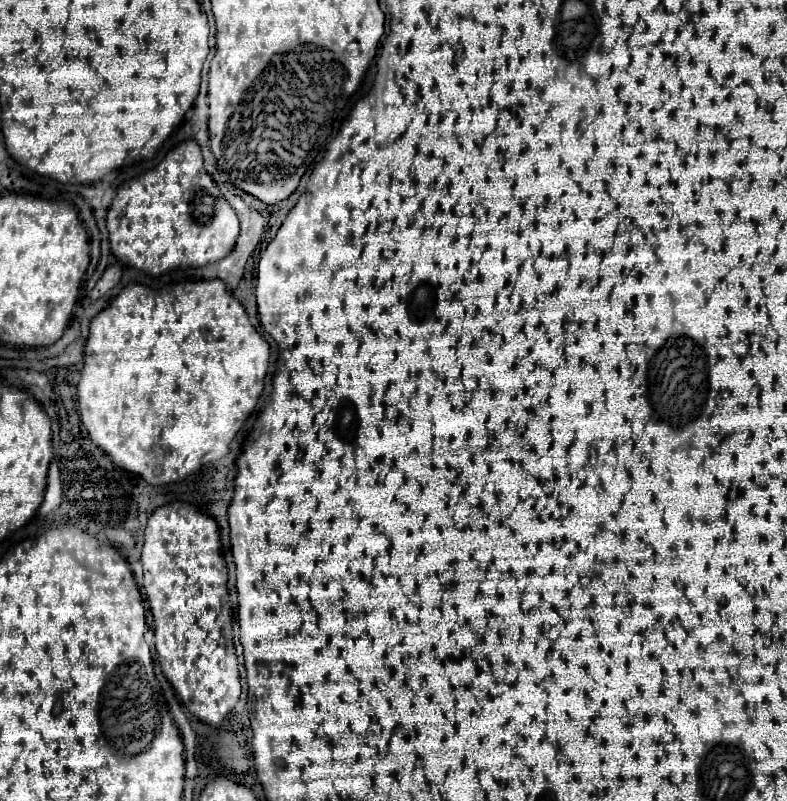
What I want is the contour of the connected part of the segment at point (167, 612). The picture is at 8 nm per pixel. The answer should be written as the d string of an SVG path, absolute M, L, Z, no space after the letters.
M172 502L158 508L146 526L142 546L144 590L154 614L154 636L158 662L164 676L176 690L182 704L198 720L210 726L220 726L224 716L238 704L241 695L238 660L234 654L233 610L228 604L228 568L220 554L220 532L212 516L198 512L184 502Z

